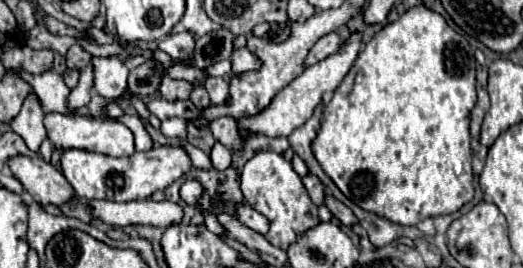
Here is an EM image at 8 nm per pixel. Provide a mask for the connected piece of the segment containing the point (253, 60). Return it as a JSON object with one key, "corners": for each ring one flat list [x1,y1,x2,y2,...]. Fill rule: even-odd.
{"corners":[[248,47,236,49,230,57,230,61,232,61,232,71,226,75,226,81,230,81,234,75,240,75,246,71,256,71,258,67,262,67,262,61,258,59,258,55,254,55]]}

